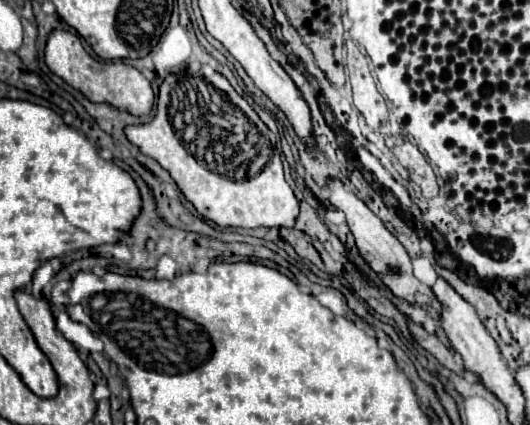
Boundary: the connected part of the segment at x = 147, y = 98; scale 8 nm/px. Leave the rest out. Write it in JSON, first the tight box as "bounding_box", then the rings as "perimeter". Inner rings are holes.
{"bounding_box":[46,29,156,117],"perimeter":[[[56,29],[50,33],[48,43],[46,43],[46,65],[50,67],[50,71],[54,75],[64,79],[70,87],[78,89],[92,103],[108,103],[108,105],[112,105],[120,111],[128,111],[130,115],[136,115],[136,117],[148,115],[154,109],[156,97],[154,97],[152,85],[138,69],[134,69],[126,63],[106,63],[106,61],[92,59],[84,51],[80,39],[70,31]]]}

